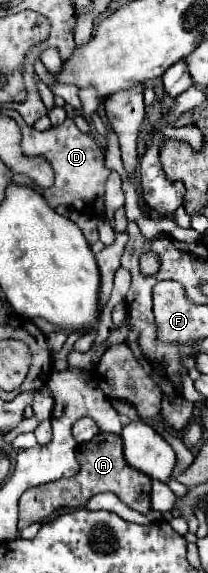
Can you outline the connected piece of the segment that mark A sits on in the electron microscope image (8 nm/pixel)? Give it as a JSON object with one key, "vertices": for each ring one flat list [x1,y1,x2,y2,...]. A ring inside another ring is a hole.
{"vertices":[[100,432,94,440,90,440,88,444,82,444,78,448,78,462,80,462,80,472,76,476,72,476,68,480,62,478,56,482,48,482,48,484,30,488,22,494,20,520,18,520,20,530,30,526,32,522,42,522,58,508,82,508,94,494,100,494,100,492,114,492,126,506,130,506,136,512,146,514,150,510,152,480,146,474,142,474,126,464,124,454,122,454,120,436]]}

